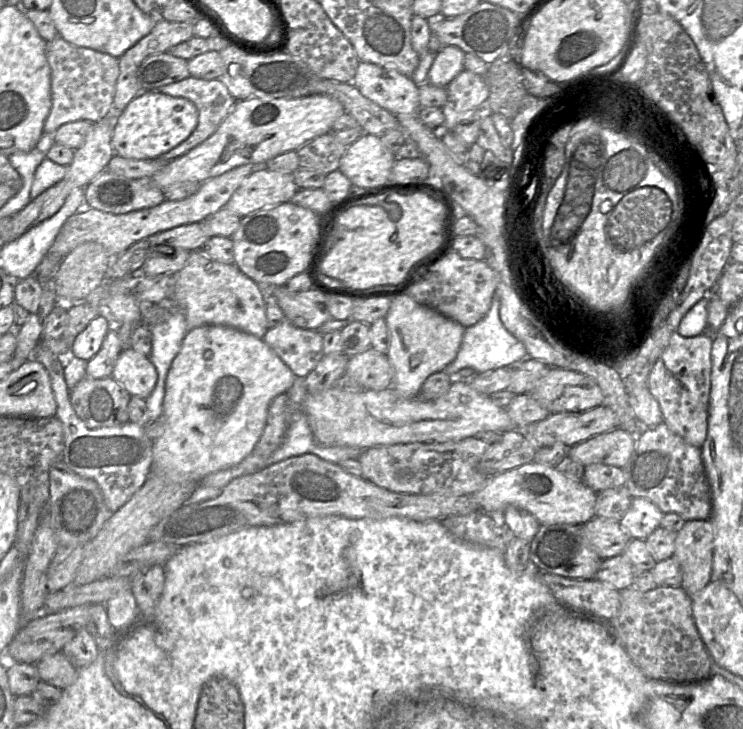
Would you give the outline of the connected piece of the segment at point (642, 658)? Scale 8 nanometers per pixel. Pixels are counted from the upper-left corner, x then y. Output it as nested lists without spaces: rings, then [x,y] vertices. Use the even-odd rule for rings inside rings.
[[[628,587],[620,590],[620,600],[621,606],[617,616],[606,622],[633,663],[648,679],[687,684],[700,682],[712,675],[711,657],[694,623],[691,597],[681,587],[656,587],[650,591]]]

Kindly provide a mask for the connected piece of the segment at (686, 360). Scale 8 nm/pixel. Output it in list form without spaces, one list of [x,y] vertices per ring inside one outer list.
[[[708,326],[705,333],[690,338],[683,337],[678,332],[675,332],[670,338],[668,347],[653,366],[648,378],[648,390],[659,403],[663,422],[672,432],[698,448],[702,447],[708,429],[713,338],[714,333],[708,330]]]

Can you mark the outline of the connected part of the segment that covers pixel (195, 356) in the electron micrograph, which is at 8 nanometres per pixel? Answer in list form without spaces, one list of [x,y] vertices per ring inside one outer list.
[[[223,325],[200,326],[189,330],[182,342],[177,356],[172,362],[165,384],[165,398],[163,402],[163,433],[153,440],[153,461],[151,471],[176,483],[200,483],[211,473],[232,467],[249,456],[258,443],[266,425],[268,408],[271,401],[289,390],[296,376],[280,357],[264,342],[245,331]]]

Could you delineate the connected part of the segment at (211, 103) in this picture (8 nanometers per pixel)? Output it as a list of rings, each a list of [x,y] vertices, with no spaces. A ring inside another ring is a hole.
[[[189,76],[182,81],[161,86],[157,89],[153,89],[153,91],[159,91],[173,97],[186,98],[195,104],[199,114],[198,124],[193,133],[177,147],[159,156],[161,161],[171,161],[175,158],[178,158],[203,143],[215,133],[219,125],[226,118],[237,102],[236,99],[230,94],[225,84],[219,79],[205,80],[202,78]]]

